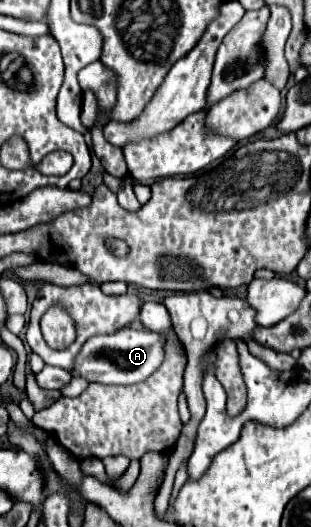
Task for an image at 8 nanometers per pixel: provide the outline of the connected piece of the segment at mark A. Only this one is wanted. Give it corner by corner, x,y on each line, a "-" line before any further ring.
124,328
124,332
116,332
112,336
94,336
88,340
88,344
84,344
80,350
80,368
76,368
72,374
100,384
136,384
156,372
164,362
164,356
166,350
160,334
152,330

